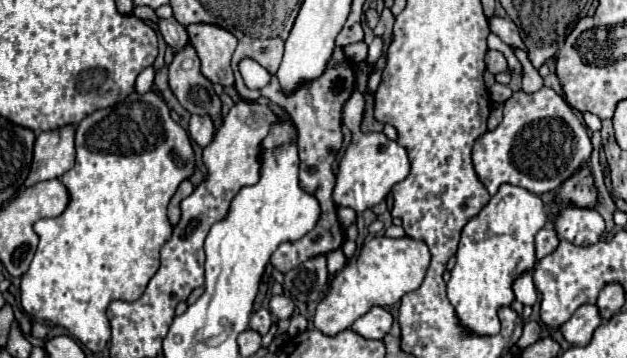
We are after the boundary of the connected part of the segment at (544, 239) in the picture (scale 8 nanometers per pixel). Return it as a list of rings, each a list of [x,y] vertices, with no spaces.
[[[550,224],[544,226],[544,228],[536,234],[536,258],[540,260],[540,258],[544,258],[546,254],[554,252],[558,244],[560,244],[560,238],[558,238],[558,234],[554,232],[554,228],[552,228]]]

